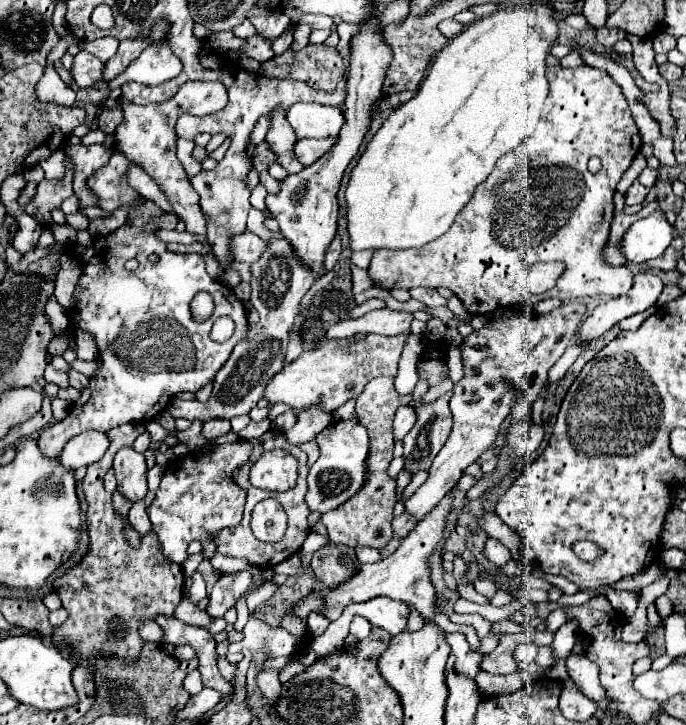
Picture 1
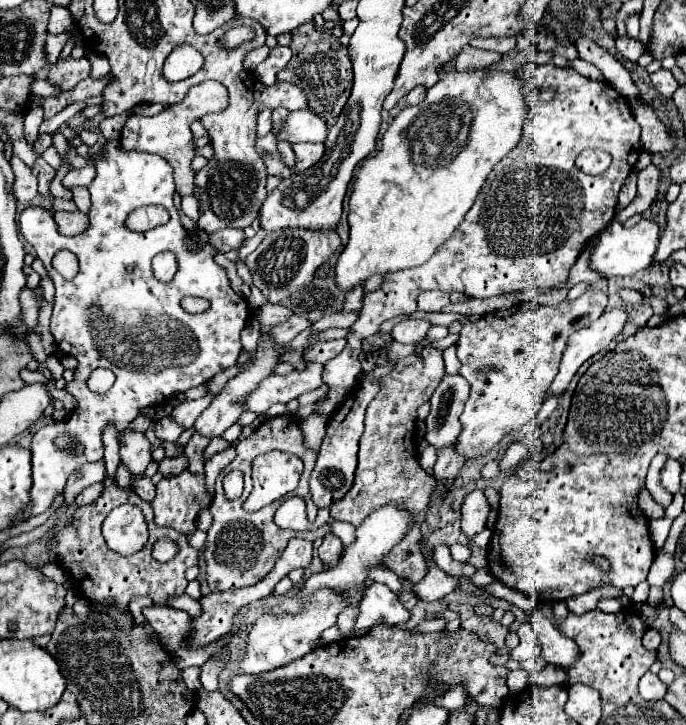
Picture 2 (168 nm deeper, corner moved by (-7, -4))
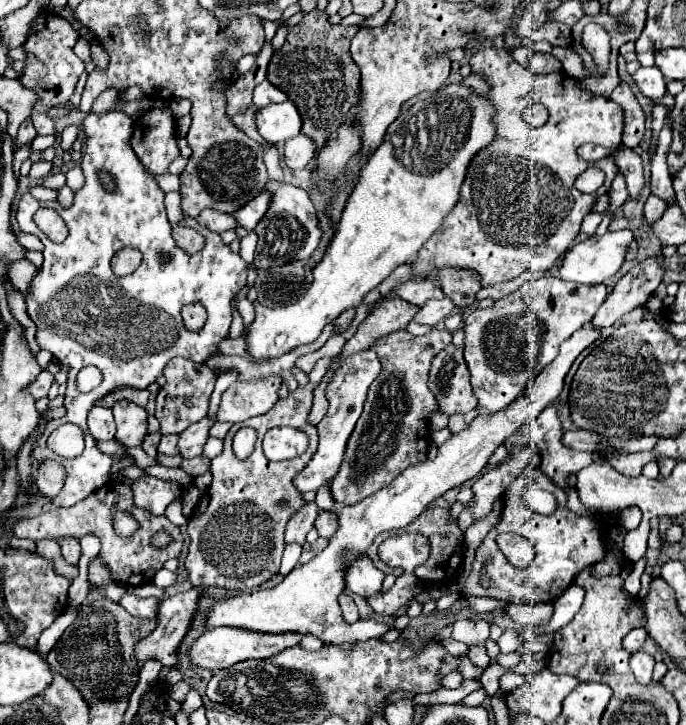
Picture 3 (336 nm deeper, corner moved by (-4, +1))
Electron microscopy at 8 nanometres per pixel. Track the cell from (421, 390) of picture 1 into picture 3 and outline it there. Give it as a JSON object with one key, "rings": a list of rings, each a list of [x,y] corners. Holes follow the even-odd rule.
{"rings":[[[443,297],[443,299],[429,299],[429,303],[425,303],[417,311],[417,315],[413,317],[413,321],[421,323],[421,325],[435,325],[441,319],[445,319],[453,309],[455,309],[455,305],[447,297]]]}

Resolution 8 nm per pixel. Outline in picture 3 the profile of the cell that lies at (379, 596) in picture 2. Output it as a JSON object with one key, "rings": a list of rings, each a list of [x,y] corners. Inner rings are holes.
{"rings":[[[361,557],[355,563],[349,563],[347,569],[347,589],[361,595],[361,597],[371,597],[381,593],[383,589],[383,571],[379,571],[369,557]]]}

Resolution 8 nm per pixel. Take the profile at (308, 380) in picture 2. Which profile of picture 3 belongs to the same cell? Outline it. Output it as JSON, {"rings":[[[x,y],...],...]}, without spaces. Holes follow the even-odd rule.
{"rings":[[[279,375],[253,381],[235,381],[221,397],[217,419],[239,423],[267,413],[275,405],[281,385],[283,379]]]}

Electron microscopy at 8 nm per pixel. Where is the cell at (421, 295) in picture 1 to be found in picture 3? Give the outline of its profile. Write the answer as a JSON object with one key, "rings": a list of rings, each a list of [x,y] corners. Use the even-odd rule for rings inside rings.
{"rings":[[[413,279],[413,281],[407,281],[407,283],[399,285],[395,289],[395,293],[401,299],[405,299],[405,301],[417,305],[417,307],[421,307],[429,299],[443,299],[445,297],[445,293],[441,291],[439,283],[431,281],[431,279],[421,279],[421,281]]]}

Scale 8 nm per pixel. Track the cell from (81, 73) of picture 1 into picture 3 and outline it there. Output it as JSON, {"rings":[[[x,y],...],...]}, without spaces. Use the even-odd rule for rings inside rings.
{"rings":[[[53,13],[39,15],[27,35],[27,41],[23,45],[27,51],[27,61],[25,61],[25,71],[21,75],[21,85],[25,85],[27,89],[39,95],[39,101],[31,113],[37,131],[55,131],[55,123],[45,115],[45,109],[53,105],[63,105],[65,99],[73,95],[79,75],[85,69],[85,63],[81,63],[81,59],[73,53],[73,45],[77,43],[77,37],[79,33],[73,31],[65,19]]]}

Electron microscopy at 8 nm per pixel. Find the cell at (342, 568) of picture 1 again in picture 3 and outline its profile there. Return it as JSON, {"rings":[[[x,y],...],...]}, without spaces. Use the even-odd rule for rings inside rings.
{"rings":[[[321,511],[319,517],[317,517],[317,521],[315,521],[315,529],[317,529],[319,537],[331,539],[337,533],[337,515]]]}

